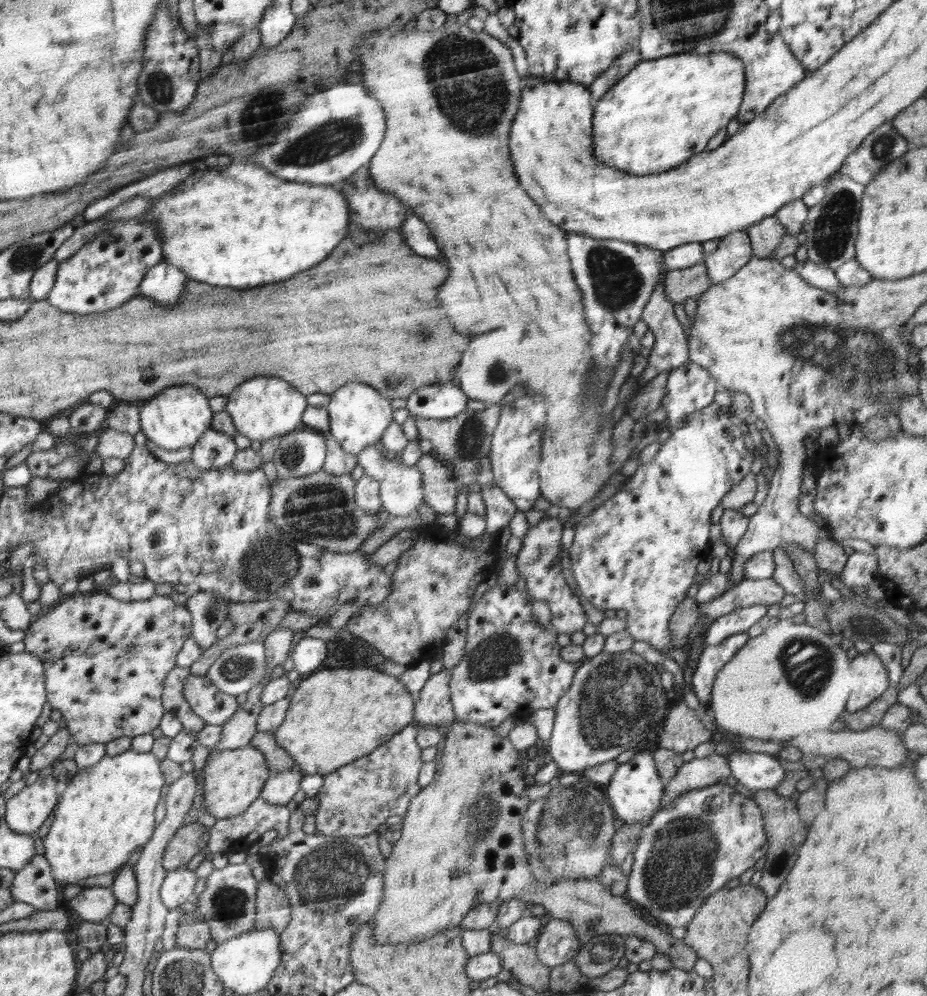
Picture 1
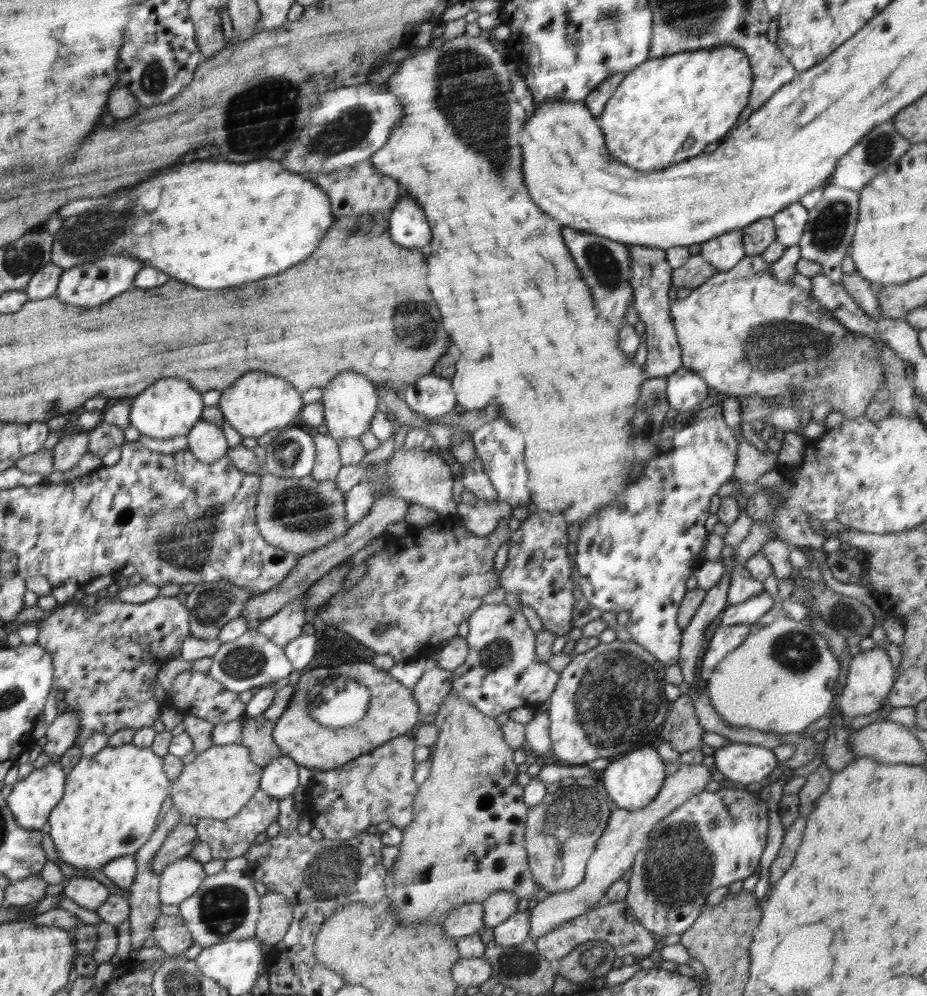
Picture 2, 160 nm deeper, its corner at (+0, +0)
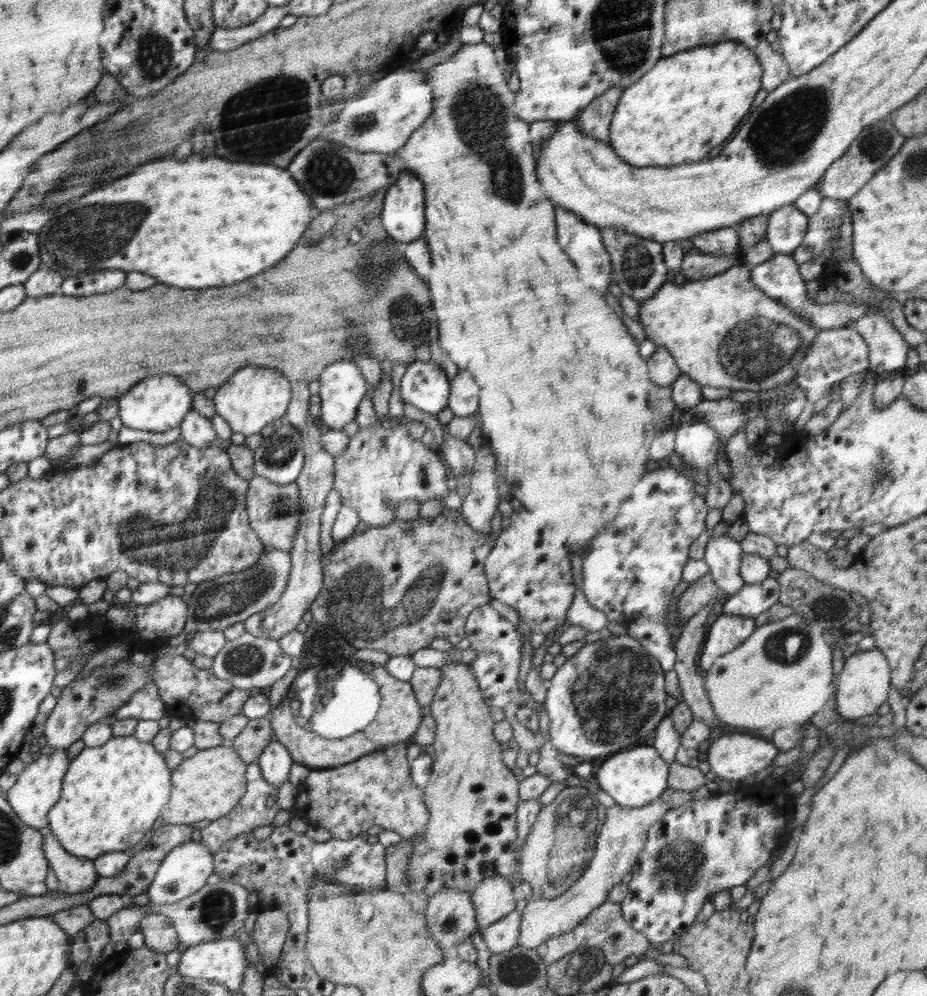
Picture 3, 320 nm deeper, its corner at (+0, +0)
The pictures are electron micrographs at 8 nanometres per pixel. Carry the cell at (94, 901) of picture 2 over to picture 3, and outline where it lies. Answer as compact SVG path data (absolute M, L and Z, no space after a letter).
M51 832L43 836L42 850L48 866L58 880L57 890L68 894L80 894L94 888L99 873L95 863L87 858L71 855Z

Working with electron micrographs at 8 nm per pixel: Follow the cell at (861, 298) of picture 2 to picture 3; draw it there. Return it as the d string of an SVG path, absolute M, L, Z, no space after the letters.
M871 307L863 318L852 325L863 336L869 348L869 368L871 374L883 378L888 373L902 371L908 376L906 356L910 345L886 319L880 309Z

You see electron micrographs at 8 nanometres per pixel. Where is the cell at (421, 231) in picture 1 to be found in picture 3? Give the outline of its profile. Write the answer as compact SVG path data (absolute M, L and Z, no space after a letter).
M403 170L389 186L381 224L390 238L403 246L424 234L424 186L412 173Z

